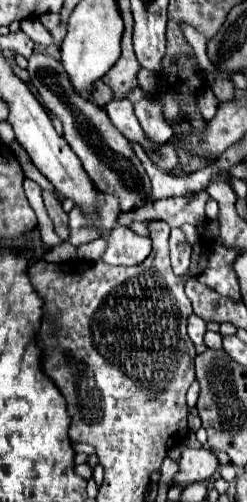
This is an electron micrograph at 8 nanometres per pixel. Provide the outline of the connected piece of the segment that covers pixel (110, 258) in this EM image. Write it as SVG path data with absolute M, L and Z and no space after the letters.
M116 227L108 235L108 247L102 255L102 261L108 265L140 265L152 251L152 241L148 237L140 237L128 227Z

